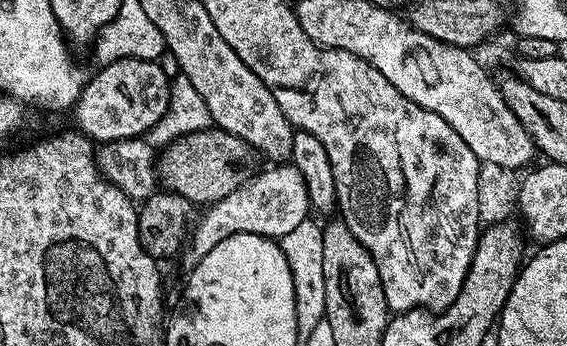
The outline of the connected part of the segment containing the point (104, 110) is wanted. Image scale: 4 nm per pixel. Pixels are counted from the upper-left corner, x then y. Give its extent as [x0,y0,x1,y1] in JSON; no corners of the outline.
[72,58,170,144]

